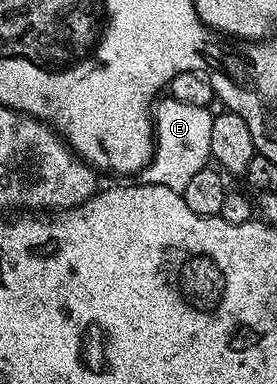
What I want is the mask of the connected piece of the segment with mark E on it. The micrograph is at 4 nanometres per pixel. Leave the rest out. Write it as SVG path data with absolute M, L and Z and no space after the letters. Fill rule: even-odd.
M169 97L157 100L153 108L154 116L154 155L150 164L140 173L143 183L164 185L168 189L181 192L192 181L192 176L200 173L211 162L212 121L214 115L208 107L187 105Z

